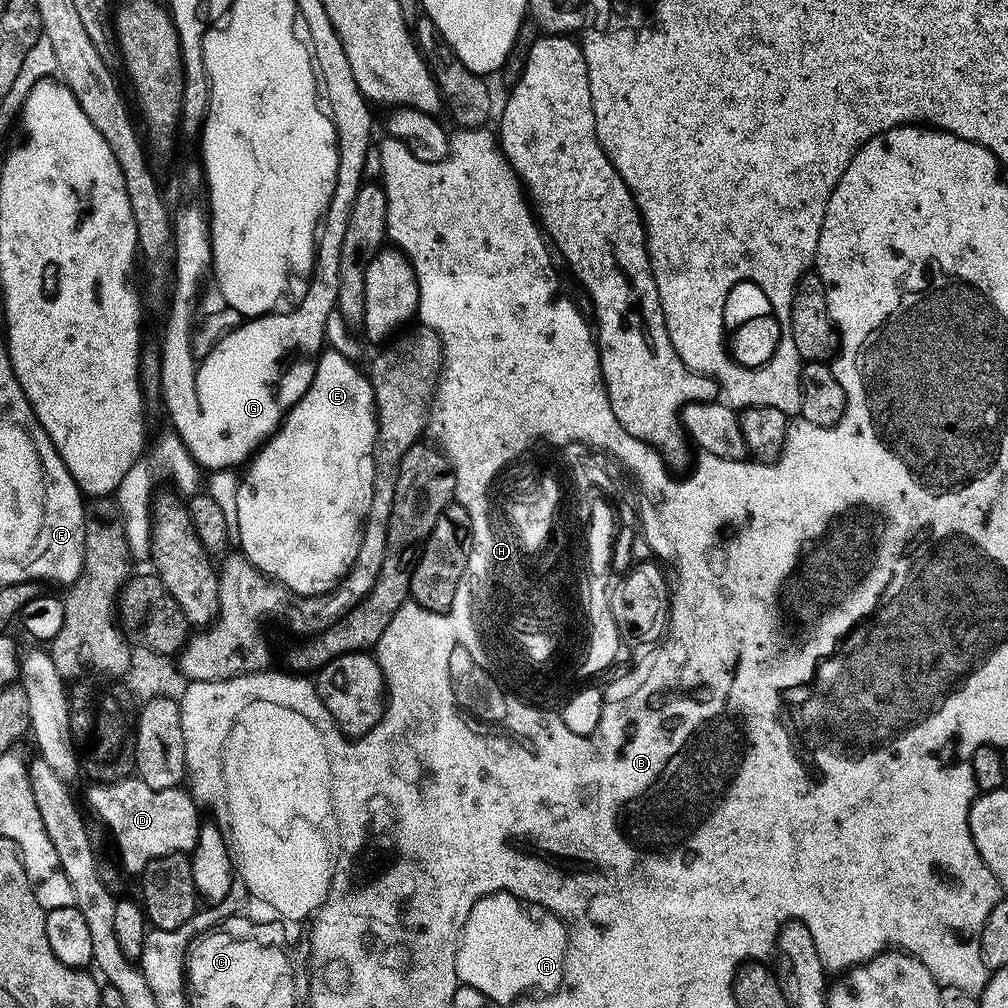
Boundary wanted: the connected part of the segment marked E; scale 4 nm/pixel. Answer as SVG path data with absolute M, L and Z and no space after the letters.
M328 350L321 355L316 365L316 377L307 392L300 397L295 406L285 415L279 432L251 457L246 471L240 481L236 498L236 525L234 532L240 535L240 548L243 559L247 560L259 575L275 582L281 589L293 592L296 598L324 598L327 592L341 587L344 579L355 569L358 550L362 550L364 525L372 515L372 503L376 497L376 441L380 438L380 421L376 418L376 399L372 381L367 375L359 372L357 365L342 354Z

